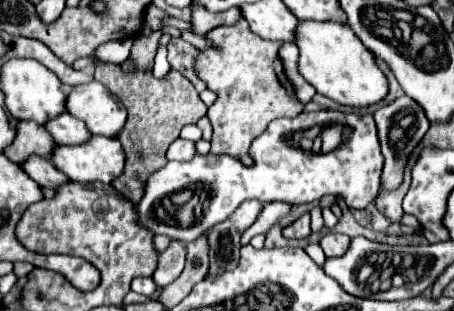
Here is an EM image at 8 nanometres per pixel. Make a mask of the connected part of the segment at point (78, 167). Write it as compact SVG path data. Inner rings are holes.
M92 136L90 144L82 144L78 148L58 146L52 162L58 170L66 172L72 182L110 184L122 174L126 166L126 156L118 140Z

